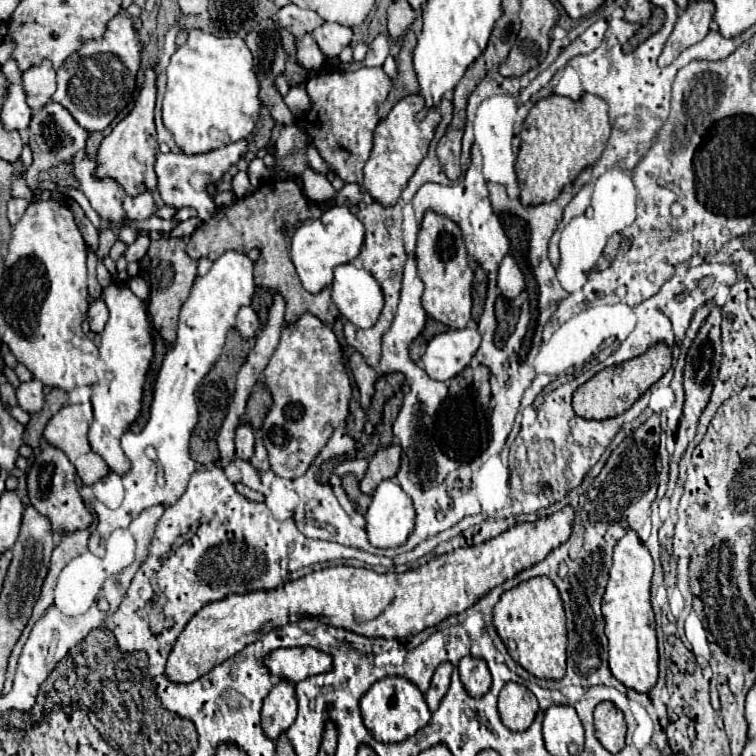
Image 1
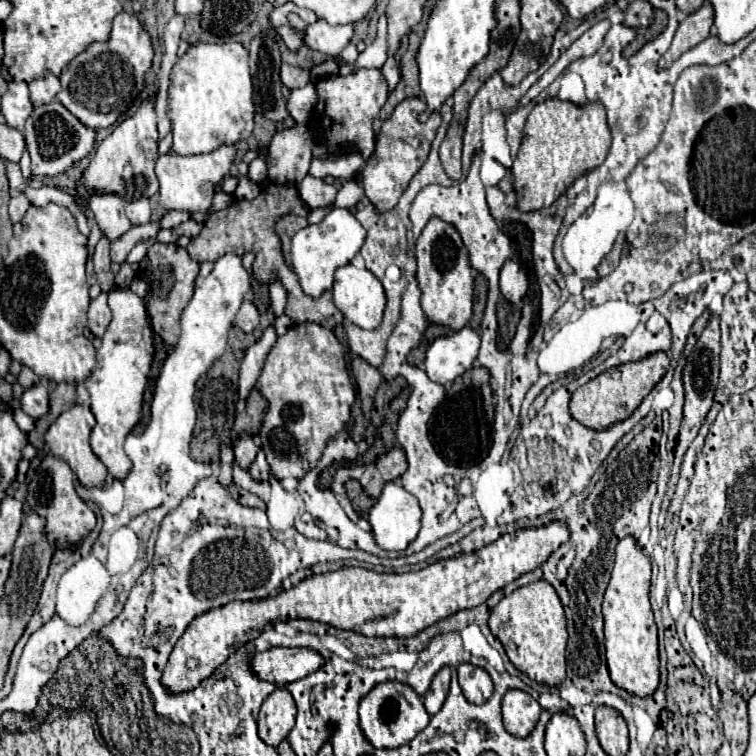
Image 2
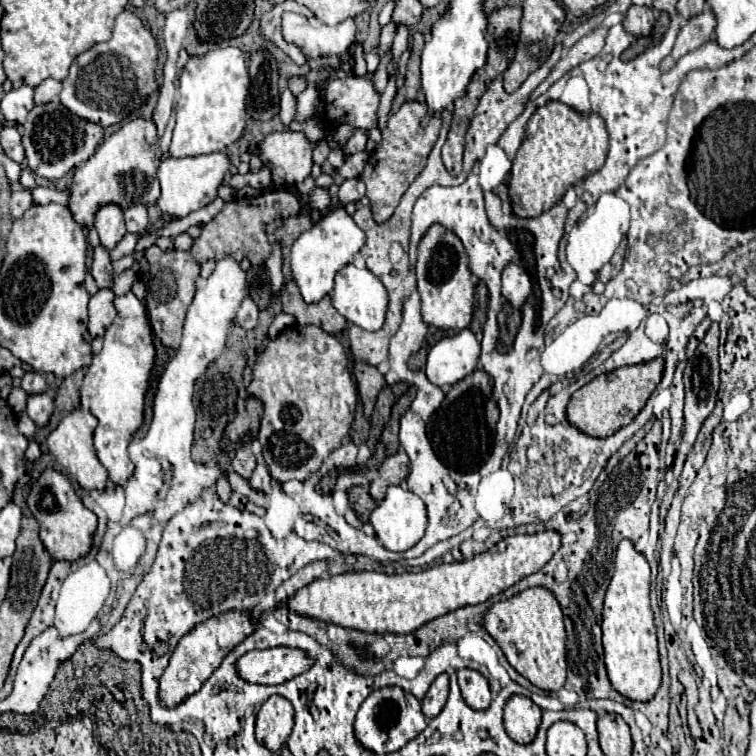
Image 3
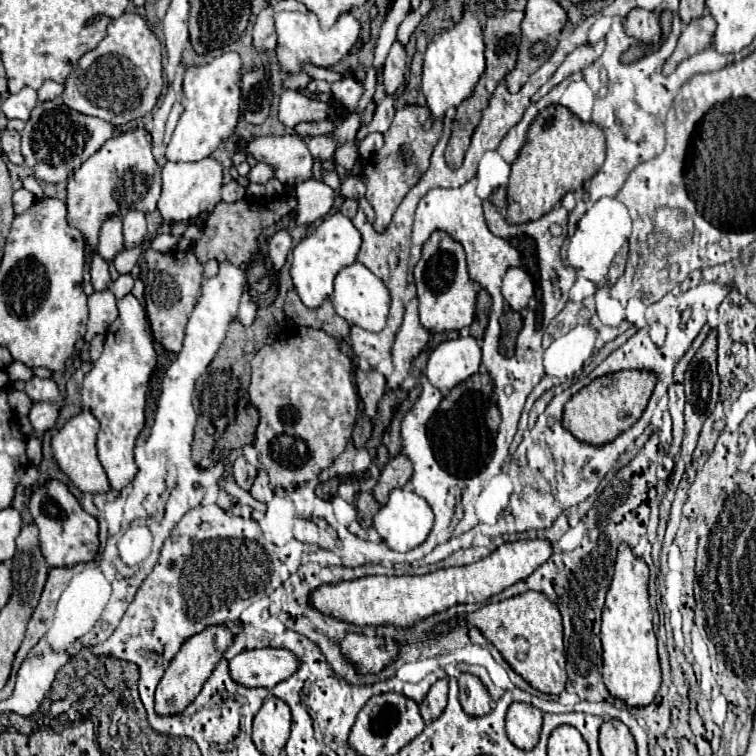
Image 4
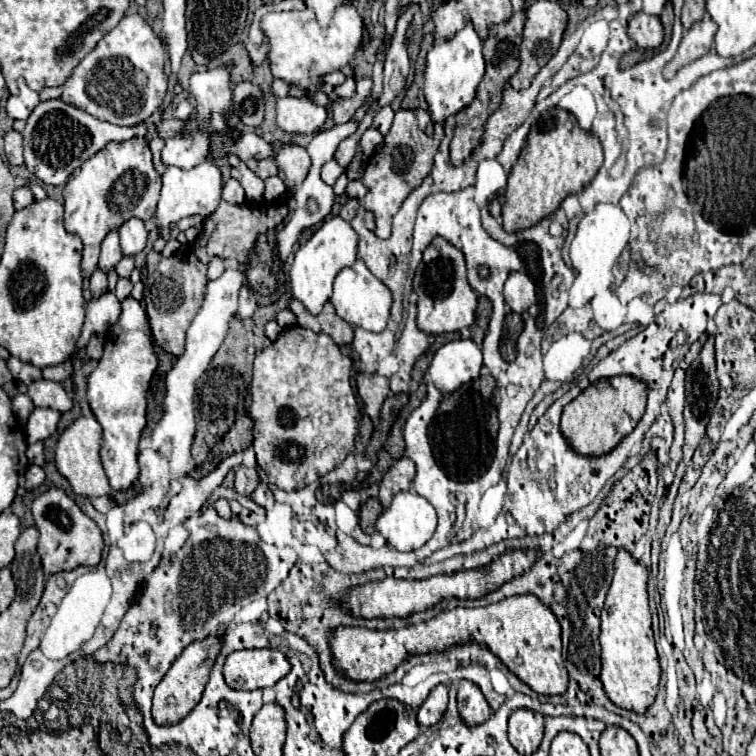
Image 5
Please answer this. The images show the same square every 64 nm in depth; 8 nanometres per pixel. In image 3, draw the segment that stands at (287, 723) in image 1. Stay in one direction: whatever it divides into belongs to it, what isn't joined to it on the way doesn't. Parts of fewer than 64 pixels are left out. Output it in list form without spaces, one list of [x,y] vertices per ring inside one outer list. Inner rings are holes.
[[[270,696],[256,716],[256,740],[278,754],[294,726],[294,708],[286,698]]]

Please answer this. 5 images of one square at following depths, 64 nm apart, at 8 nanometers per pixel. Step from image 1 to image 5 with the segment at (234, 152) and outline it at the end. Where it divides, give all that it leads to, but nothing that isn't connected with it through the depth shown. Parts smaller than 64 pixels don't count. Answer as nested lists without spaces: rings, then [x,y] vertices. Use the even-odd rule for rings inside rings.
[[[202,162],[194,166],[192,170],[180,170],[180,168],[168,166],[162,176],[162,196],[158,202],[156,216],[154,216],[154,224],[160,236],[166,234],[166,230],[170,228],[174,220],[193,215],[208,218],[220,204],[220,194],[222,194],[222,176],[220,176],[220,170],[212,162]]]

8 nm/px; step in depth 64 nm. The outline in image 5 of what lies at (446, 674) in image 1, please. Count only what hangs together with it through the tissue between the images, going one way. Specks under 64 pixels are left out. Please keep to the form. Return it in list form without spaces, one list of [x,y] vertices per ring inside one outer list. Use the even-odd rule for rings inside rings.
[[[440,684],[430,692],[426,702],[418,708],[418,726],[422,728],[434,726],[444,716],[446,704],[448,704],[448,688]]]

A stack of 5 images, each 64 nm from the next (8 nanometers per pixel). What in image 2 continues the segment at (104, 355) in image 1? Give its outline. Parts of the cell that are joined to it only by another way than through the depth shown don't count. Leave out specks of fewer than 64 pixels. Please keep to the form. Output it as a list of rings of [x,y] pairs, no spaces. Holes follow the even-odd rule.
[[[110,290],[108,306],[112,310],[112,322],[102,336],[102,346],[96,352],[96,368],[86,378],[84,386],[90,394],[90,408],[96,416],[96,426],[92,428],[90,446],[100,462],[108,468],[110,476],[124,480],[132,470],[132,462],[124,452],[124,440],[128,432],[138,424],[142,412],[142,396],[148,382],[154,346],[152,346],[152,326],[144,299],[138,298],[130,290]]]

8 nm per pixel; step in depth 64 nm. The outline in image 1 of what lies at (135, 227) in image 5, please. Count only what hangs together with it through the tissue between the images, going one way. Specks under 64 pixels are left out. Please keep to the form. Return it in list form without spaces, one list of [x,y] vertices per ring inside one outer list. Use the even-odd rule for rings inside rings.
[[[144,192],[136,198],[124,198],[124,210],[130,220],[148,220],[154,212],[154,200],[150,192]]]

